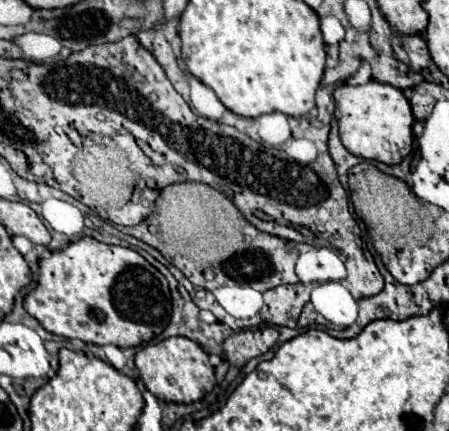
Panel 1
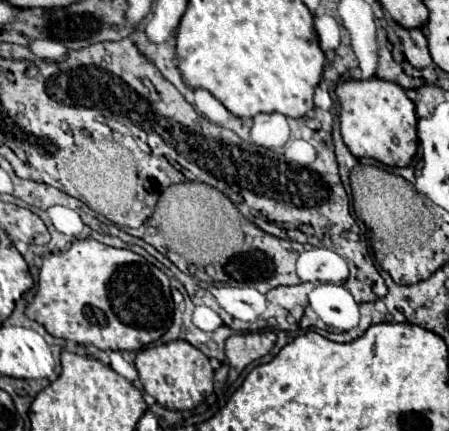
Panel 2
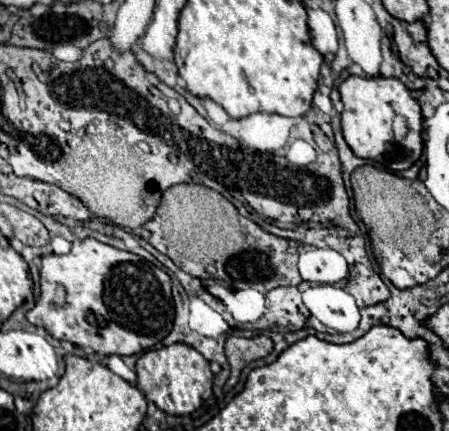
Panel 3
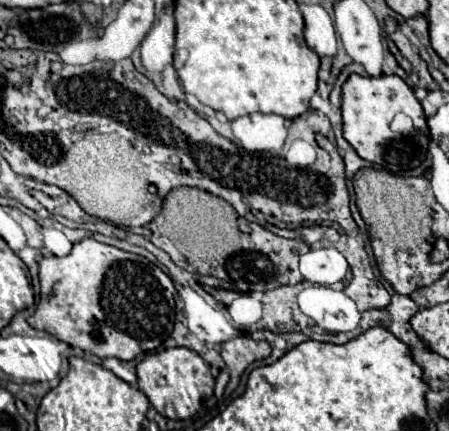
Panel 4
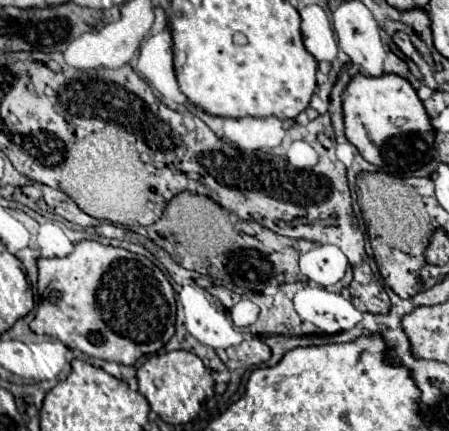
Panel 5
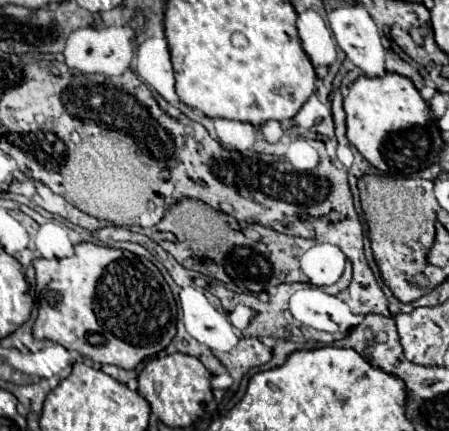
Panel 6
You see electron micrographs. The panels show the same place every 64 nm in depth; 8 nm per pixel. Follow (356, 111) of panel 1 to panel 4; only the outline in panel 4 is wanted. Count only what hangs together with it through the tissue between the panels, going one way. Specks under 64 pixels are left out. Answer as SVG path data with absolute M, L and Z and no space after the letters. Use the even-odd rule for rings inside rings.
M352 74L342 86L342 120L344 120L344 138L358 152L360 158L380 164L392 174L404 174L418 168L428 156L430 130L426 124L424 110L414 96L412 88L400 76L360 76ZM396 114L406 114L414 120L414 134L400 134L390 130L390 122Z

